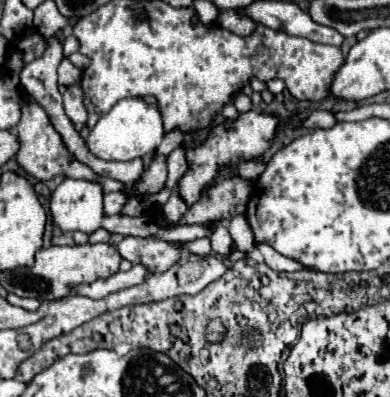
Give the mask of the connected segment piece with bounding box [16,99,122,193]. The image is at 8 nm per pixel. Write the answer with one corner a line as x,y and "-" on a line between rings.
26,99
24,105
22,105
22,119
16,127
16,135
18,135
18,143
20,143
20,149
16,153
16,161
18,165
28,173
32,175
36,181
48,181
60,173
64,173
66,177
72,177
72,179
86,179
86,181
94,181
94,183
100,183
102,191
104,193
110,193
110,191
120,191
122,189
122,183
120,181
114,181
109,177
100,177
96,175
90,167
82,165
80,161
76,161
66,145
62,143
62,137
58,135
58,131
52,127
46,111
34,101
34,99

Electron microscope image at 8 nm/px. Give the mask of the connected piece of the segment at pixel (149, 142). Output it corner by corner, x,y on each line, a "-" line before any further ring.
122,99
104,117
100,117
100,121
92,127
86,143
90,153
104,161
130,161
154,151
162,143
162,137
162,117
156,105
144,103
142,99

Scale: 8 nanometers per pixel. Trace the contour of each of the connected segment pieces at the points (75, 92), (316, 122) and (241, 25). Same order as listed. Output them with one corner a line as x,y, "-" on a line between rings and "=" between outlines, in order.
72,83
72,85
66,87
64,111
66,111
66,115
70,117
70,121
74,123
76,129
80,129
86,123
86,109
84,109
84,101
82,101
80,83
=
312,111
308,115
308,119
304,121
304,125
308,129
328,129
328,127
334,127
336,125
336,117
332,111
=
240,9
220,11
218,23
220,23
220,27
224,27
236,35
242,35
242,37
250,35
256,29
256,23
252,19
248,19
248,15
240,15

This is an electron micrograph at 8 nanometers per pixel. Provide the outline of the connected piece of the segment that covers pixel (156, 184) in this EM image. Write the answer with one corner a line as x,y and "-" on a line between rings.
158,155
150,169
144,171
144,175
140,177
140,181
136,183
136,191
138,195
152,195
158,193
166,183
166,155

